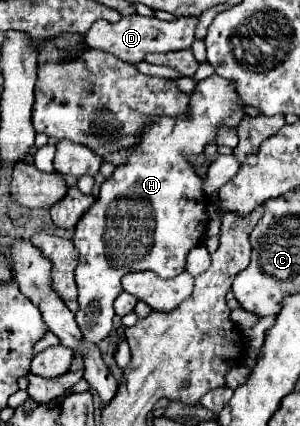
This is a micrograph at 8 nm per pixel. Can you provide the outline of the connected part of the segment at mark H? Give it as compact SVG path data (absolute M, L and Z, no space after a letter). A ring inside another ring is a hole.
M218 74L206 78L204 82L198 82L198 88L190 96L190 100L192 102L188 118L154 118L154 122L138 138L138 144L128 158L128 164L118 166L114 174L104 180L104 184L100 186L98 200L94 202L94 206L90 206L90 210L84 214L82 220L78 220L74 228L72 242L80 252L80 264L76 268L80 310L76 314L76 322L86 342L98 344L110 334L114 318L112 304L122 292L122 276L126 276L128 272L154 270L160 278L174 278L184 272L188 252L204 238L208 214L202 178L188 164L186 156L200 156L204 152L204 146L216 140L218 124L238 126L238 122L244 118L244 112L242 100L238 98L234 86L230 86L230 82L226 82L224 78L218 78Z

